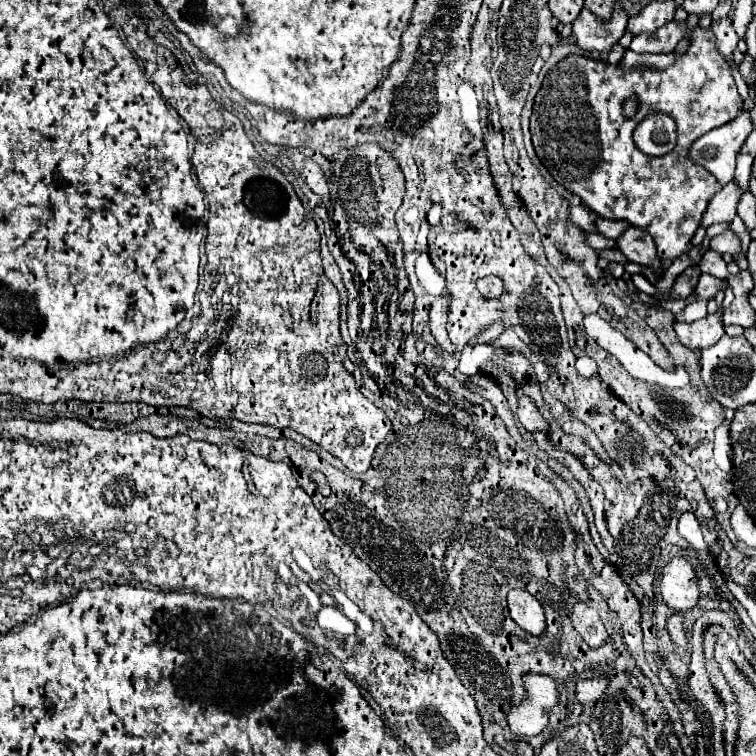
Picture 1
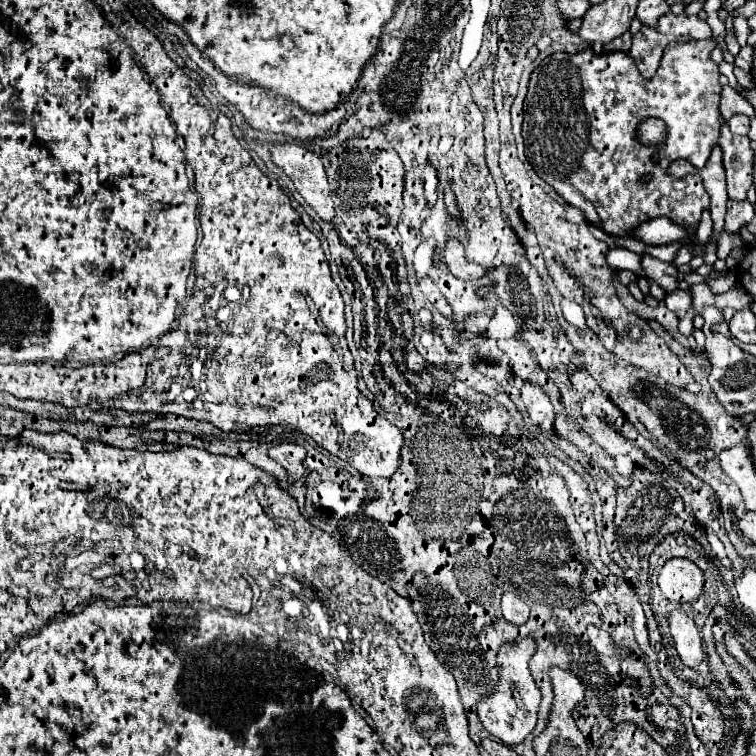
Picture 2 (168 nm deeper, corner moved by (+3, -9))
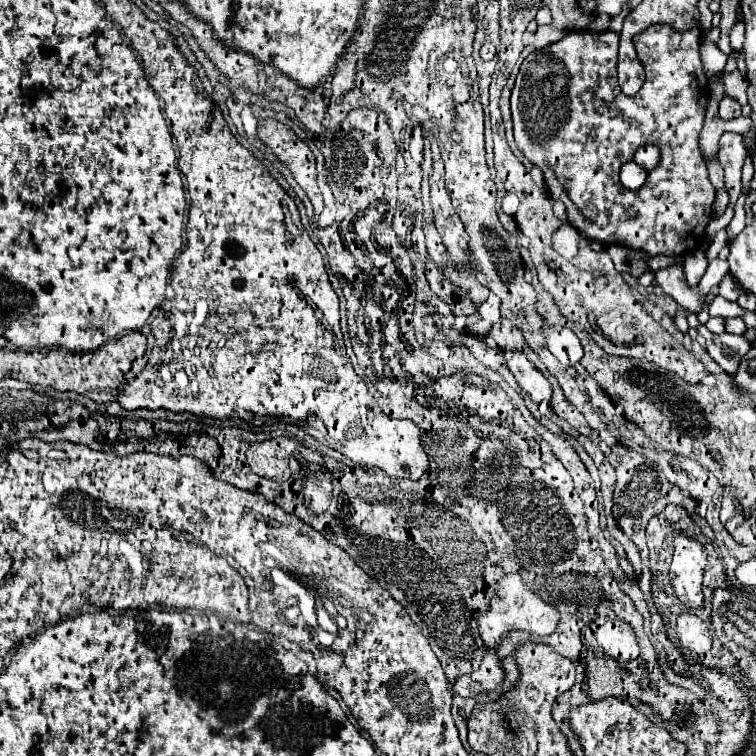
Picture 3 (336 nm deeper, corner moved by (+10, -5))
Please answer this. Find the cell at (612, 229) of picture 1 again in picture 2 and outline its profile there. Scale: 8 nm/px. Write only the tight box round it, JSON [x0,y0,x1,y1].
[631,219,687,245]

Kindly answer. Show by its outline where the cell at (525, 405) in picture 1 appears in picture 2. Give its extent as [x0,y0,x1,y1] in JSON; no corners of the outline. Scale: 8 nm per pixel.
[521,383,555,427]

